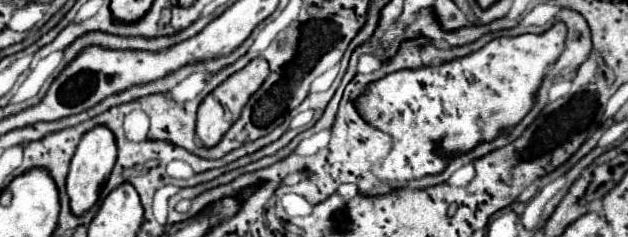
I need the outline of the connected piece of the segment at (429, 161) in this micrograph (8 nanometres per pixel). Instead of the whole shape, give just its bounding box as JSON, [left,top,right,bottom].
[357,22,567,180]

